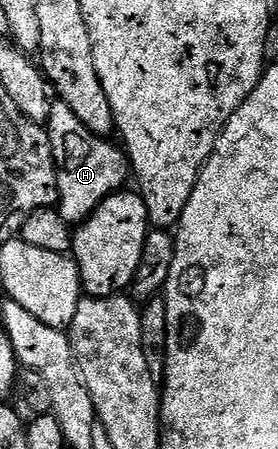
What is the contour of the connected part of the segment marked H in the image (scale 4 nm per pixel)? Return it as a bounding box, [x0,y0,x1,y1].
[47,99,131,227]

